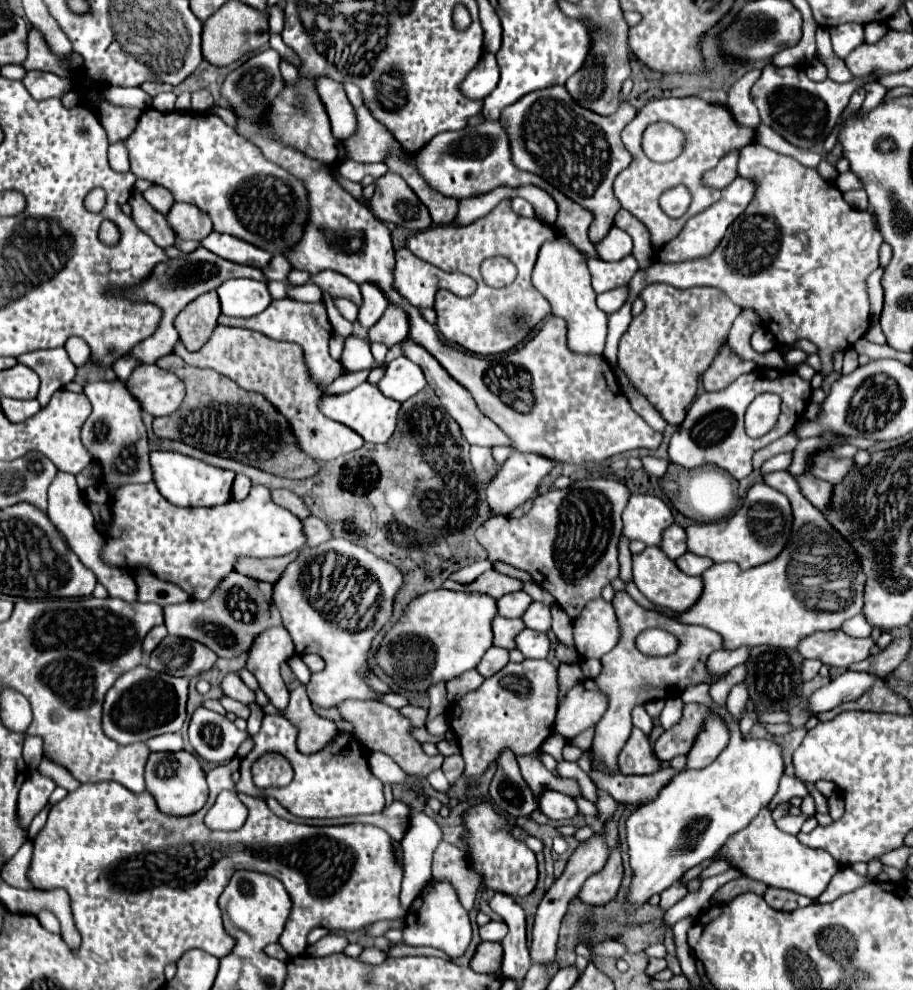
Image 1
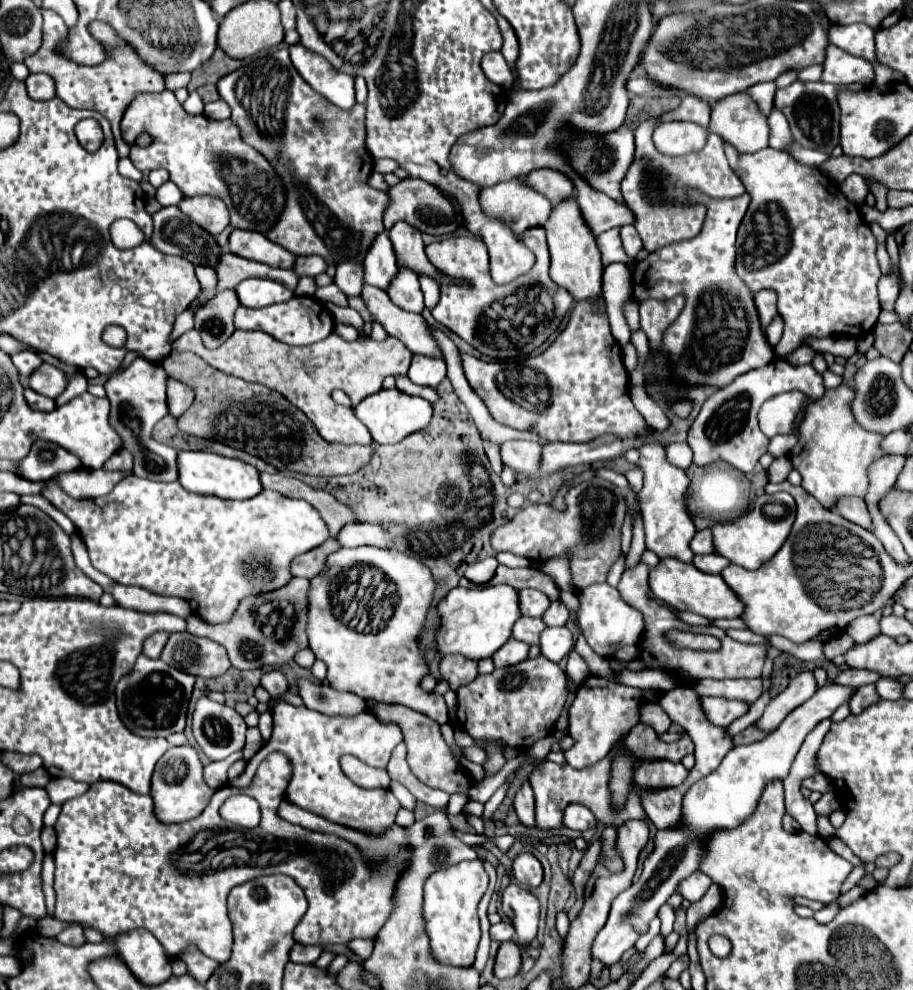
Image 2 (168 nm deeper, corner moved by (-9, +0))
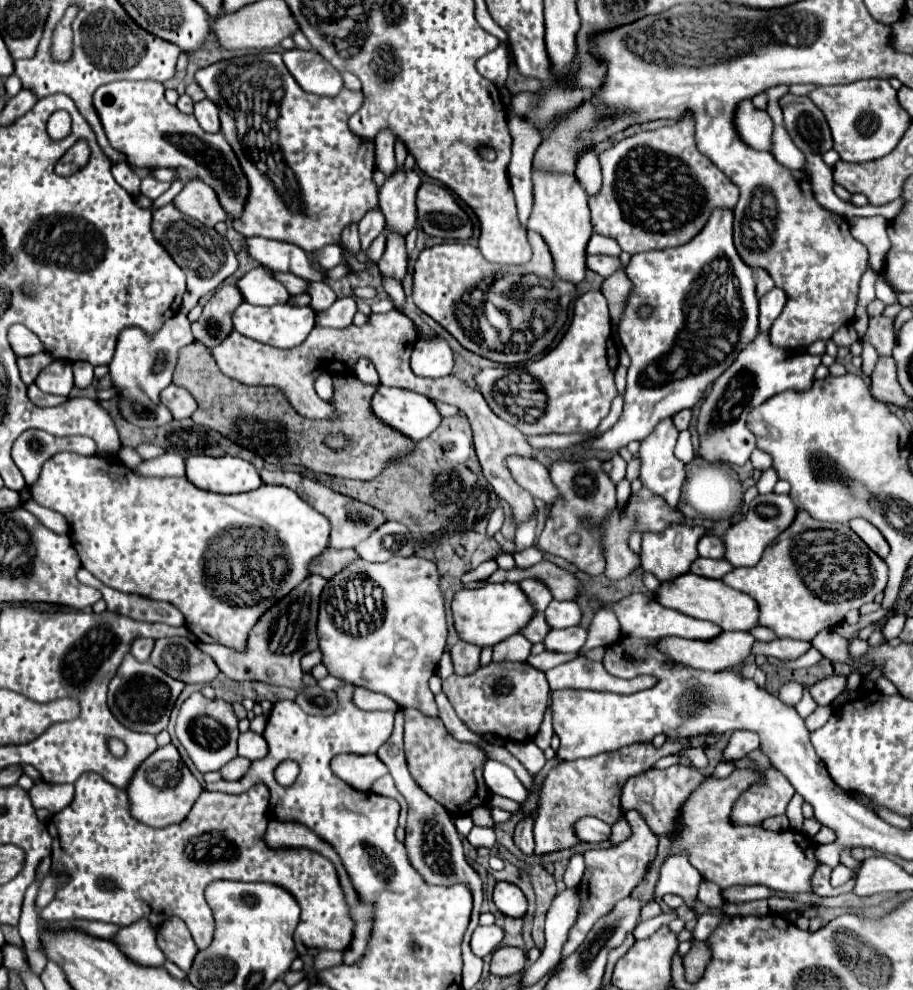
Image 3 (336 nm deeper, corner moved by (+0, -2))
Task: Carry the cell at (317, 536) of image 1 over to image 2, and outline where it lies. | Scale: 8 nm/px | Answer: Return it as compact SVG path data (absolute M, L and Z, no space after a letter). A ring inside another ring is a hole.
M347 524L335 536L341 546L379 546L379 548L393 548L389 536L377 524Z

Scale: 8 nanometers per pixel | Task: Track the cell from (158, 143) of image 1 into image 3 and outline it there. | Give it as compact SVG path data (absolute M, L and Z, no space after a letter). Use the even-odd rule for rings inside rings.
M154 80L112 82L94 92L92 104L100 116L110 146L126 154L128 164L140 168L170 166L184 182L202 178L214 188L228 216L240 216L248 196L248 182L238 158L234 156L234 150L230 148L222 132L204 132L194 116L186 116L178 112L176 106L168 104L162 84Z

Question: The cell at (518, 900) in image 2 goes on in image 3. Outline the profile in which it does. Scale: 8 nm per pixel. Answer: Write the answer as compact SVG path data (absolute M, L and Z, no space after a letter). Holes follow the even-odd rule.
M496 882L494 886L494 894L492 900L496 904L496 908L504 914L504 916L512 916L512 918L522 918L526 914L526 898L522 894L522 890L516 884L510 882Z

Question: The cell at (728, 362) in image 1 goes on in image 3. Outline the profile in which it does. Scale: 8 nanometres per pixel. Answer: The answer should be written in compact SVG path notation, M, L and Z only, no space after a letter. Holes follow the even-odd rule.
M714 210L704 230L684 246L644 252L630 258L626 268L634 282L634 292L620 320L620 340L632 360L628 368L628 386L624 396L624 412L618 424L584 446L618 452L632 440L644 440L654 426L684 408L692 408L706 388L736 360L740 350L758 334L758 298L754 270L738 256L732 240L732 210ZM640 306L650 306L650 318L636 318Z

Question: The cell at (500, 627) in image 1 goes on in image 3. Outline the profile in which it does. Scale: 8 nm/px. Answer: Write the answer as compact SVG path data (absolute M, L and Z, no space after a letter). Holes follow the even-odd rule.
M536 612L536 614L534 614L534 620L530 620L528 626L522 630L522 634L524 634L532 644L542 642L542 640L546 638L546 632L550 632L550 626L546 624L544 612Z

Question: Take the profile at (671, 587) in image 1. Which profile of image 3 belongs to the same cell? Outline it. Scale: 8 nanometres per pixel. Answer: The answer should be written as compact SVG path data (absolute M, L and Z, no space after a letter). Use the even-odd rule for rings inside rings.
M692 572L684 574L684 576L678 576L676 580L672 582L664 582L658 592L654 594L656 600L666 608L672 608L672 610L678 610L686 616L692 616L692 618L698 618L698 620L708 620L708 622L714 622L718 624L720 628L724 630L752 630L758 624L758 604L754 598L750 598L748 594L742 594L730 586L726 586L722 580L710 580L710 578L704 578L704 576L696 576Z

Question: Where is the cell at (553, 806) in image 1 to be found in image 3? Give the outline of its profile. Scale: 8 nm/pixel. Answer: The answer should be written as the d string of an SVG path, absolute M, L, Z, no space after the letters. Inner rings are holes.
M584 818L584 820L578 820L578 824L576 824L576 834L582 840L594 842L594 844L610 840L610 832L612 832L610 824L602 822L598 818Z

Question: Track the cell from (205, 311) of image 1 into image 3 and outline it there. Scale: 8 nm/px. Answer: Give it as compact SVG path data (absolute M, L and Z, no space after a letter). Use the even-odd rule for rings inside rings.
M226 284L216 290L216 294L208 300L202 310L202 316L192 324L192 334L196 340L206 344L208 348L218 346L232 332L232 312L242 304L242 294L236 286Z

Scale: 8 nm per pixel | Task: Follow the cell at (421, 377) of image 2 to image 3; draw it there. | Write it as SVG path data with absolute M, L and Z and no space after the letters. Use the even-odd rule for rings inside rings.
M442 336L418 340L412 352L412 370L418 376L440 378L448 376L454 368L454 352Z

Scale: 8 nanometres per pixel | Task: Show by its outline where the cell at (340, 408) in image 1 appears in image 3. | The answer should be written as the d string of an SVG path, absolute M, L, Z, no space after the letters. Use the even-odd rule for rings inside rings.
M382 384L372 396L372 410L382 422L416 442L430 436L430 432L438 428L438 422L442 422L436 404L426 396Z

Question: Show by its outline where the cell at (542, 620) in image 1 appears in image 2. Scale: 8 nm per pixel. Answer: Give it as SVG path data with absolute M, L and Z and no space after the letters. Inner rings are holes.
M559 600L551 602L551 606L549 606L549 608L545 610L545 614L543 614L543 622L545 622L547 626L565 626L567 620L569 620L569 610L567 610L565 604L559 602Z

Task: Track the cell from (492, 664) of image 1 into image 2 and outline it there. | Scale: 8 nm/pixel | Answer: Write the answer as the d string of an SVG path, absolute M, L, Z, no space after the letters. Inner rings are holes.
M509 638L507 644L501 646L501 648L493 654L493 664L495 664L495 668L513 666L513 664L517 664L517 662L523 662L523 660L527 658L527 652L529 652L529 646L527 646L527 644Z

